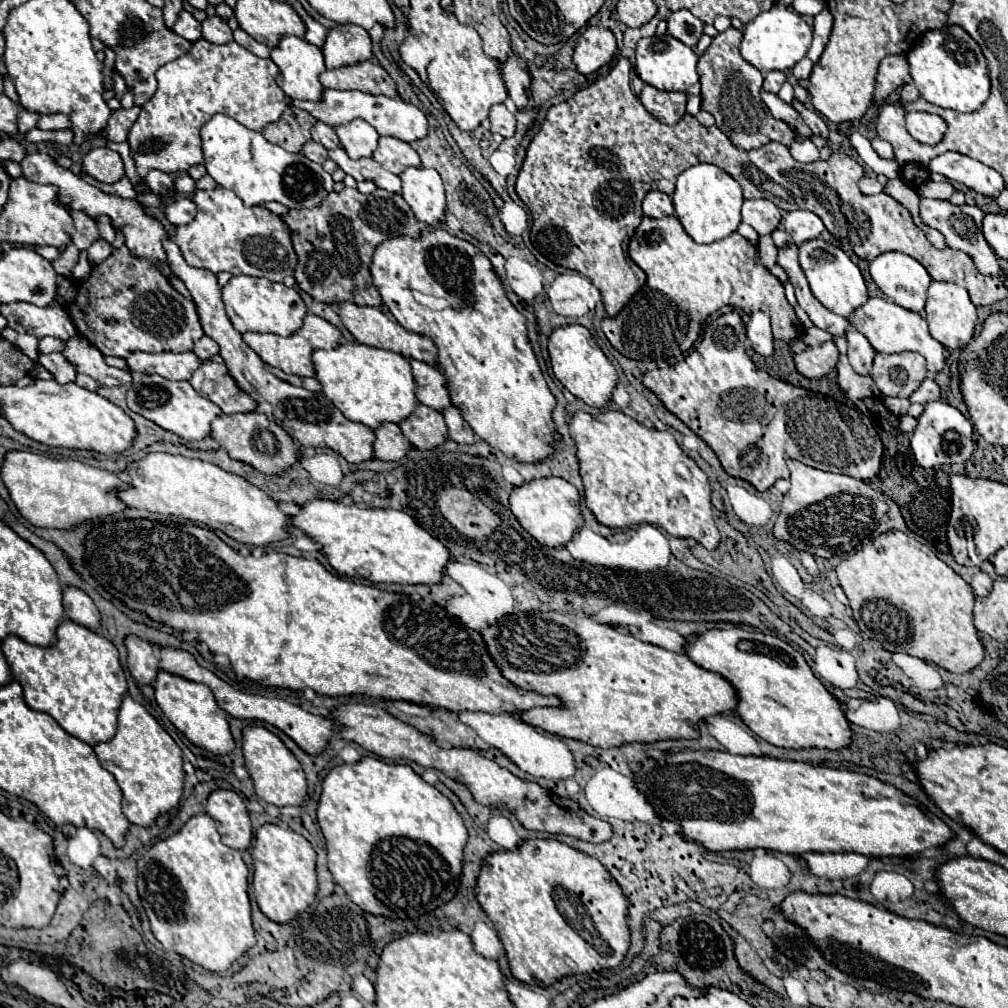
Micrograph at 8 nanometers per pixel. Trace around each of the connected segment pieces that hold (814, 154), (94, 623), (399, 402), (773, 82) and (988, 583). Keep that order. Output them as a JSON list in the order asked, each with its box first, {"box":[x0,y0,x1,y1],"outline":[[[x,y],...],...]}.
[{"box":[790,137,820,163],"outline":[[[796,137],[790,145],[790,153],[800,163],[814,163],[820,159],[820,151],[808,137]]]},{"box":[64,587,100,631],"outline":[[[64,587],[64,611],[66,617],[96,631],[100,625],[100,613],[94,601],[78,587]]]},{"box":[312,343,418,429],"outline":[[[342,343],[330,351],[314,351],[312,361],[324,397],[332,401],[346,419],[368,425],[370,429],[376,429],[382,421],[400,423],[418,403],[410,365],[400,353],[362,343]]]},{"box":[764,71,786,93],"outline":[[[768,71],[764,73],[764,91],[778,93],[784,81],[786,81],[786,75],[782,71]]]},{"box":[970,571,992,595],"outline":[[[978,571],[976,575],[972,575],[972,579],[970,579],[970,587],[972,587],[972,591],[974,591],[974,595],[988,595],[990,593],[990,589],[992,589],[992,579],[986,575],[986,573],[982,573],[982,571]]]}]

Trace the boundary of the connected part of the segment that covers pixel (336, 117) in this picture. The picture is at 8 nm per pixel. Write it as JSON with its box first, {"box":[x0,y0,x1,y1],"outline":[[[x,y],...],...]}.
{"box":[288,89,428,143],"outline":[[[324,89],[320,101],[298,101],[298,99],[292,101],[290,99],[288,103],[290,103],[290,107],[300,107],[300,109],[308,111],[312,117],[316,117],[318,121],[322,121],[326,125],[332,125],[332,127],[360,117],[360,119],[368,121],[380,135],[390,135],[390,137],[396,137],[396,139],[406,141],[406,143],[424,139],[428,135],[426,115],[418,107],[402,101],[400,97],[390,99],[390,97],[384,97],[384,95],[370,95],[370,93],[362,93],[362,91]]]}

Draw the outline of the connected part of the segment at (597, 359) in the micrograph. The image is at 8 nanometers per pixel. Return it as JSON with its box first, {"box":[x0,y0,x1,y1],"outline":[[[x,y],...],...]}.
{"box":[548,325,618,407],"outline":[[[566,325],[552,331],[548,339],[548,353],[550,363],[556,379],[576,397],[582,399],[590,407],[602,407],[608,403],[612,389],[618,383],[618,375],[614,365],[602,353],[598,343],[594,341],[592,333],[582,325]]]}

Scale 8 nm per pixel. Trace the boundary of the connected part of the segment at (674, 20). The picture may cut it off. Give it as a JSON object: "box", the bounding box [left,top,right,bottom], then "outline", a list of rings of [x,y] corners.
{"box":[668,9,704,47],"outline":[[[686,9],[672,13],[668,19],[668,33],[688,47],[694,47],[700,41],[702,31],[704,31],[702,21]]]}

